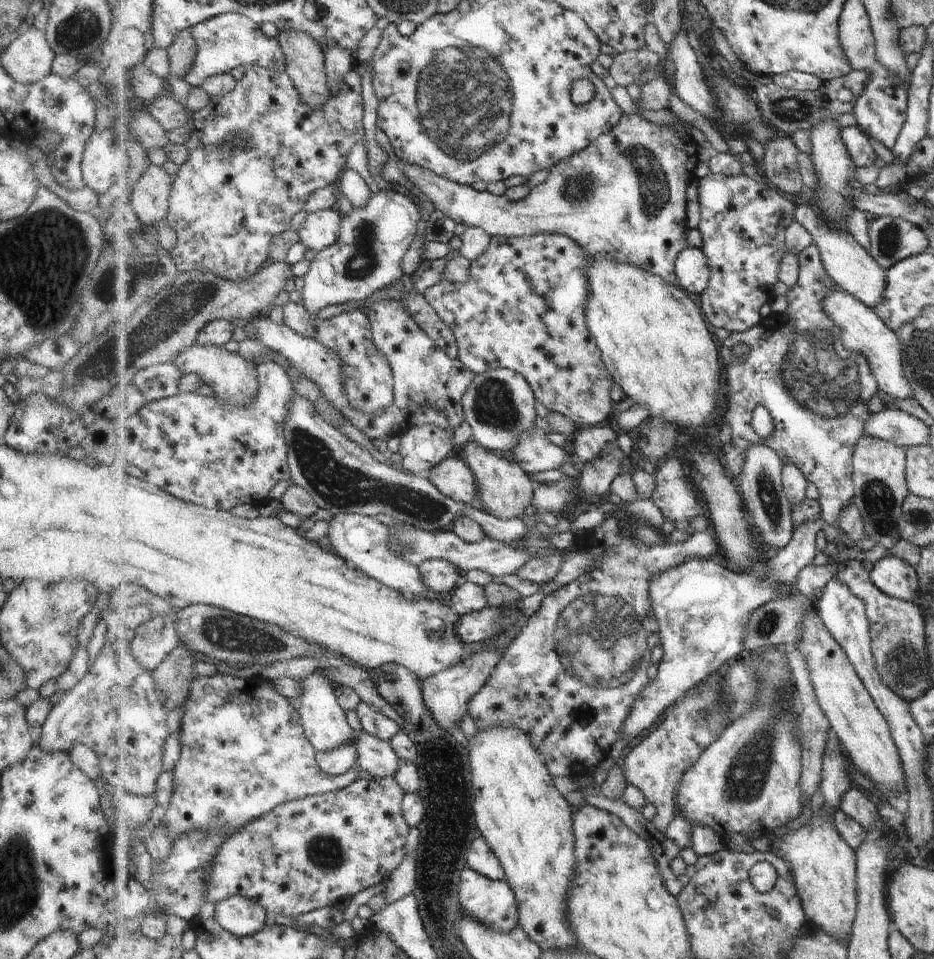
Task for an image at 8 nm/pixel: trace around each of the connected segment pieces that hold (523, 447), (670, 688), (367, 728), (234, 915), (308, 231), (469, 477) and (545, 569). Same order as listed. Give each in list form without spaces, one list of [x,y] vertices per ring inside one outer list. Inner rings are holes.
[[[543,429],[523,432],[519,436],[519,444],[511,448],[506,456],[512,462],[517,462],[527,475],[539,474],[547,470],[559,470],[565,463],[576,461],[572,446],[559,447],[549,442],[547,431]]]
[[[819,516],[817,520],[809,520],[803,526],[795,528],[791,543],[775,556],[765,560],[763,564],[765,572],[757,572],[757,569],[734,570],[732,567],[725,568],[723,564],[717,564],[715,560],[695,558],[686,561],[681,566],[661,572],[659,576],[655,576],[651,580],[649,594],[653,600],[654,614],[661,624],[664,656],[658,666],[658,673],[654,681],[649,684],[649,688],[643,690],[643,694],[637,699],[627,722],[623,724],[621,738],[631,742],[637,736],[643,736],[645,730],[649,730],[653,724],[662,719],[669,706],[673,706],[679,698],[683,698],[689,690],[693,690],[701,682],[708,680],[715,673],[725,670],[731,660],[745,653],[745,636],[747,636],[750,616],[765,604],[779,599],[779,594],[783,594],[783,592],[790,594],[791,588],[797,588],[801,570],[810,566],[819,552],[816,539],[826,524],[823,516]]]
[[[364,701],[359,704],[356,713],[360,718],[364,732],[390,742],[397,734],[403,731],[403,727],[387,716],[381,714]]]
[[[233,896],[216,904],[215,919],[239,937],[254,936],[264,930],[269,916],[255,900],[243,896]]]
[[[336,208],[307,213],[298,233],[308,249],[317,252],[325,250],[339,240],[341,213]]]
[[[448,457],[426,476],[442,494],[455,501],[471,504],[475,496],[480,496],[474,473],[461,458]]]
[[[556,549],[555,554],[551,554],[551,556],[541,556],[541,558],[529,560],[516,574],[519,578],[536,584],[555,581],[565,556],[567,556],[567,550]]]

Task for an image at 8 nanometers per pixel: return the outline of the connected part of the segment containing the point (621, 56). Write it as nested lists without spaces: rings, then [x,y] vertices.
[[[650,49],[619,53],[608,68],[615,83],[621,87],[633,85],[647,68],[659,66],[661,56]]]

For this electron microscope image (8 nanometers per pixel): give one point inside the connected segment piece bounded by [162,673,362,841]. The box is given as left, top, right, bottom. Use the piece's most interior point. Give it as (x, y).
(245, 752)

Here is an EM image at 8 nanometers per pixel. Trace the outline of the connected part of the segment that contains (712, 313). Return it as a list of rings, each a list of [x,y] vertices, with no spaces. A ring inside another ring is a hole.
[[[709,173],[699,179],[698,200],[702,234],[702,250],[711,266],[712,276],[707,290],[701,295],[701,307],[713,328],[723,328],[730,333],[746,332],[762,324],[761,308],[771,303],[774,286],[779,281],[783,258],[789,253],[786,244],[787,226],[796,220],[798,204],[795,204],[768,181],[755,182],[749,176],[727,177]]]

